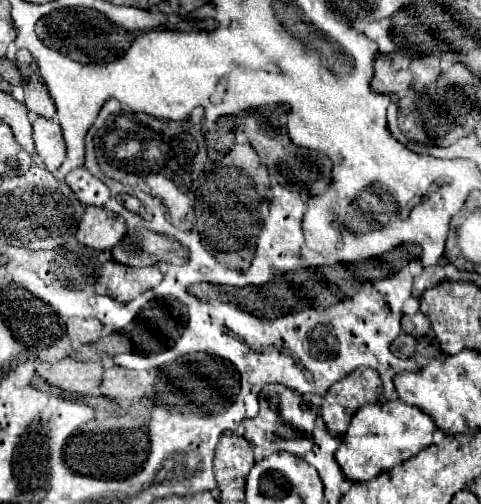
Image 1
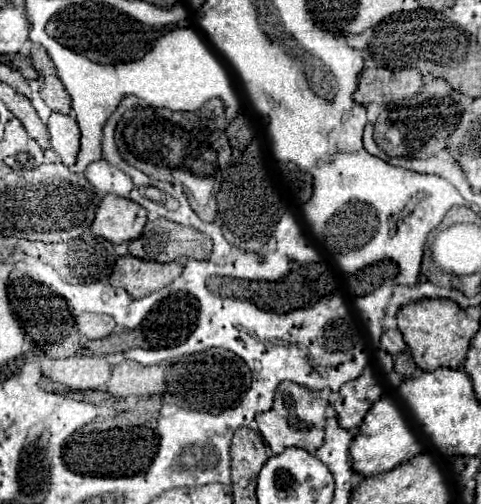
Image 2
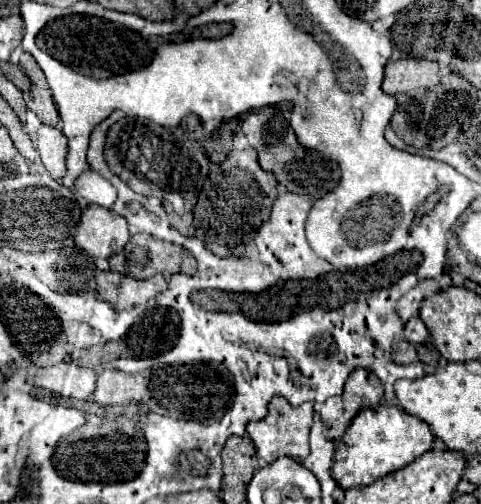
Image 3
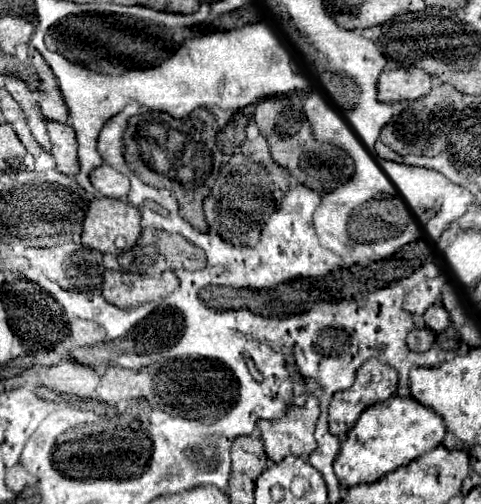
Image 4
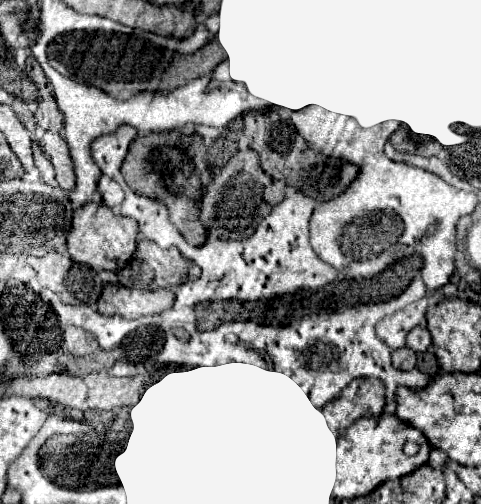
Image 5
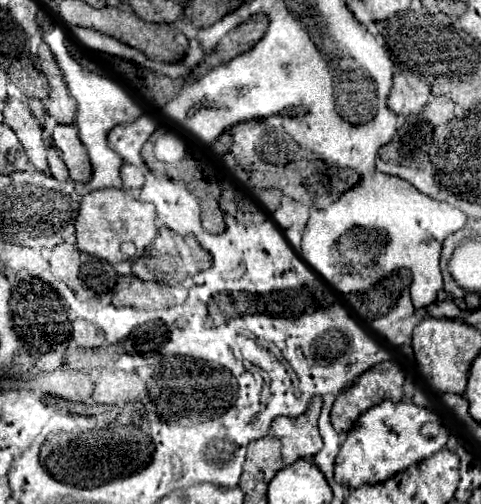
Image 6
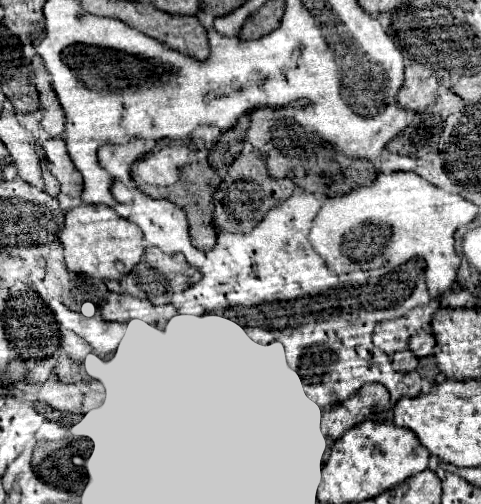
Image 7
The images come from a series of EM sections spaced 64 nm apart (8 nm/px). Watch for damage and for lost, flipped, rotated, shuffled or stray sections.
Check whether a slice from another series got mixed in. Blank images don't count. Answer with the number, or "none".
none

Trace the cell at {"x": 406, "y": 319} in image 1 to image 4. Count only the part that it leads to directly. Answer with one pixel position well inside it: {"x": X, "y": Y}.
{"x": 437, "y": 319}

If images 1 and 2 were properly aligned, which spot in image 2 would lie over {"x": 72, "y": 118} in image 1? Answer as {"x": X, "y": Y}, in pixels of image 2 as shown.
{"x": 86, "y": 110}

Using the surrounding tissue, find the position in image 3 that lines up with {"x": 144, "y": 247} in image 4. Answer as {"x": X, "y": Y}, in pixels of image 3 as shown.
{"x": 135, "y": 255}

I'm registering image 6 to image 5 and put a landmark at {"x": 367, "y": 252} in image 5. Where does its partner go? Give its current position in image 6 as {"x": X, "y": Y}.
{"x": 356, "y": 263}

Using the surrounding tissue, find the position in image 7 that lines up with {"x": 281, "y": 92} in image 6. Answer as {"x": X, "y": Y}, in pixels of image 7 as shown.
{"x": 290, "y": 83}

